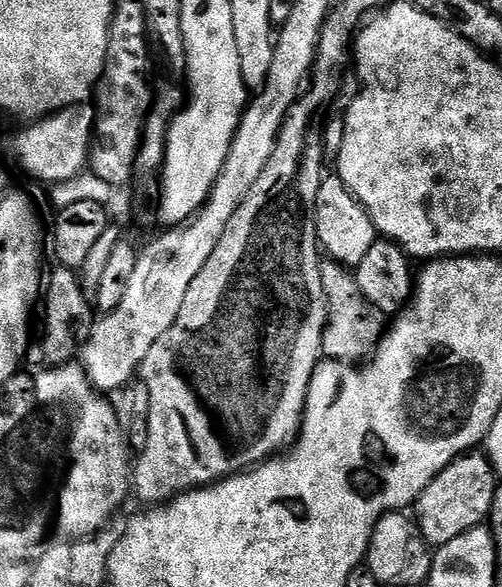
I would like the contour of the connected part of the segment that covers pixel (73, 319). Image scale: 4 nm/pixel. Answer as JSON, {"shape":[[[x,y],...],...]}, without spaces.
{"shape":[[[59,265],[56,268],[45,283],[47,308],[43,311],[43,336],[32,342],[25,356],[26,362],[31,362],[35,369],[62,367],[72,362],[80,354],[93,326],[91,303],[87,300],[89,295],[84,290],[82,278],[70,267]]]}

